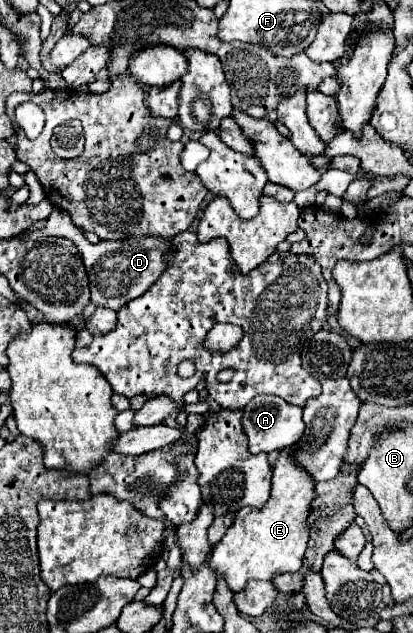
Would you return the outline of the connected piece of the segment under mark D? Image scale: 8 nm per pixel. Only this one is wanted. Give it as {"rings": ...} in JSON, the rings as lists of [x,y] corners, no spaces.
{"rings":[[[56,208],[52,216],[48,218],[48,224],[41,230],[29,231],[16,236],[20,240],[39,240],[41,237],[66,236],[70,238],[76,248],[82,254],[82,260],[86,264],[86,272],[90,278],[90,292],[92,292],[92,304],[104,306],[114,312],[118,312],[124,304],[130,300],[142,296],[156,278],[164,272],[164,246],[168,244],[164,238],[126,238],[126,240],[114,240],[114,242],[102,242],[102,244],[90,244],[82,232],[72,224],[70,216]]]}

